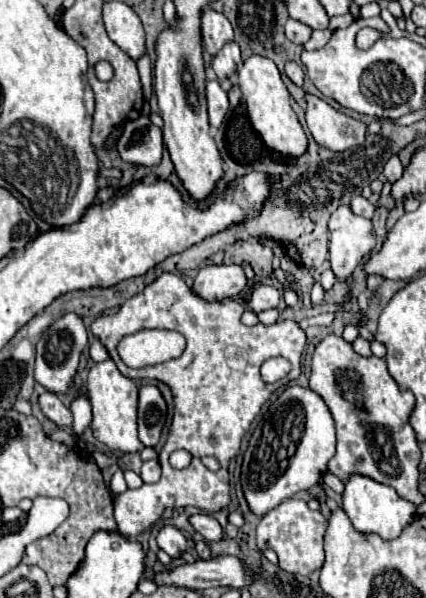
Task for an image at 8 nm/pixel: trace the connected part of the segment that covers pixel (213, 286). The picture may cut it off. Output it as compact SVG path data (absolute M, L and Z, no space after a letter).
M221 264L221 266L205 266L199 270L197 278L193 280L193 292L207 302L223 300L237 296L247 284L245 272L237 264Z

